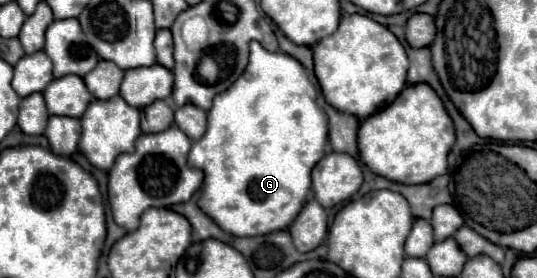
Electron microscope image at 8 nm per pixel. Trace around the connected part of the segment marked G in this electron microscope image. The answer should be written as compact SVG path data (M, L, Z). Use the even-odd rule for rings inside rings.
M250 42L250 64L244 74L224 92L216 94L208 110L206 134L192 144L188 166L204 172L202 198L198 206L228 234L260 236L286 230L306 202L312 166L324 156L328 140L328 116L316 104L316 88L310 84L304 66L284 52L268 52Z

